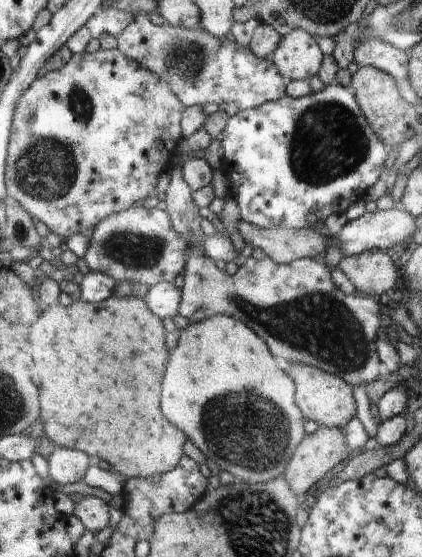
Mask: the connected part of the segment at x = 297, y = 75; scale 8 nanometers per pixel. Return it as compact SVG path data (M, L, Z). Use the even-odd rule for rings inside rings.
M302 29L291 30L281 37L273 54L273 62L285 79L309 80L322 66L322 52L316 40Z

